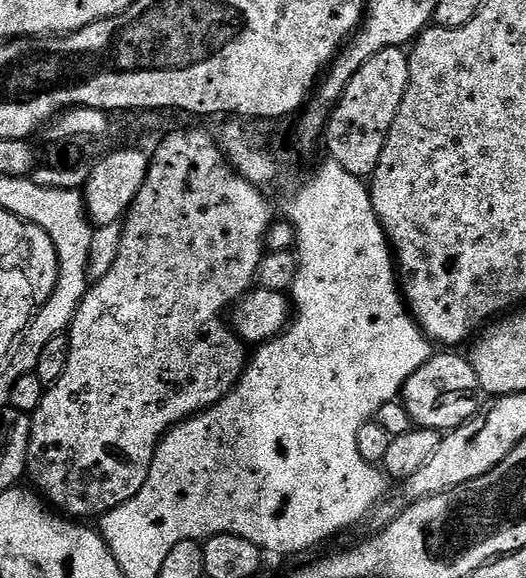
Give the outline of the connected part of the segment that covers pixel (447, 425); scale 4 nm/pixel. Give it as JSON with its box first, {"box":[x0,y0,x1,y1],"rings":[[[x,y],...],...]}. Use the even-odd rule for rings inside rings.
{"box":[400,352,484,432],"rings":[[[438,352],[427,357],[421,364],[415,365],[412,376],[400,387],[400,401],[406,407],[406,417],[415,427],[423,430],[449,432],[457,426],[463,426],[477,410],[484,405],[484,395],[480,380],[476,380],[476,372],[472,368],[469,357],[458,355],[458,352]]]}

